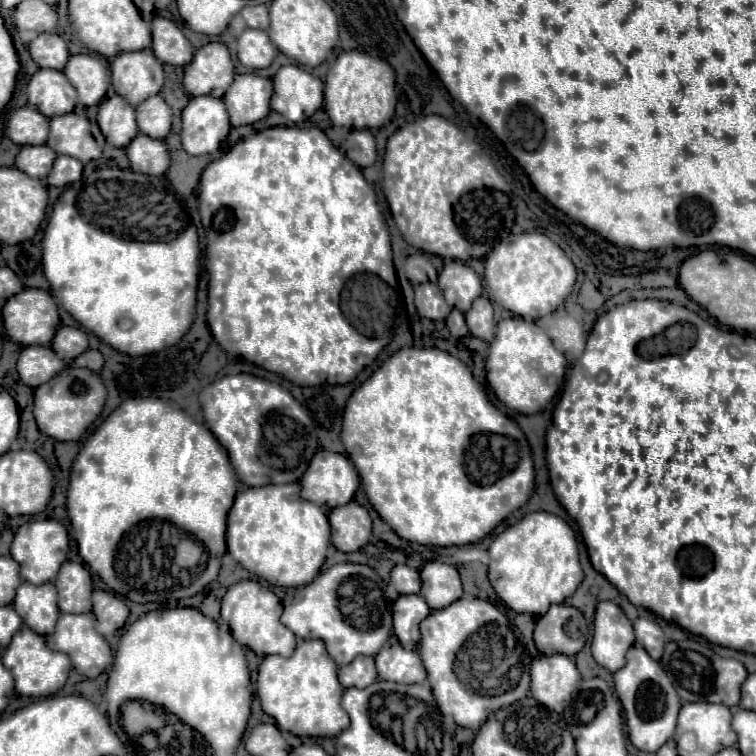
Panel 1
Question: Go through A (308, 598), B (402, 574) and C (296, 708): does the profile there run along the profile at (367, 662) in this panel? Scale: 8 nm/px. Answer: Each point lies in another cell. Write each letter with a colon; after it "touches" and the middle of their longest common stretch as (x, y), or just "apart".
A: touches (356, 657)
B: apart
C: touches (338, 676)

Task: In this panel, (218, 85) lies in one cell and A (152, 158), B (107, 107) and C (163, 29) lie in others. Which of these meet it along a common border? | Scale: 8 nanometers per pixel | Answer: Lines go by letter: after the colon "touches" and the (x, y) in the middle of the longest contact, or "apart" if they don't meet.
A: apart
B: apart
C: touches (192, 57)

